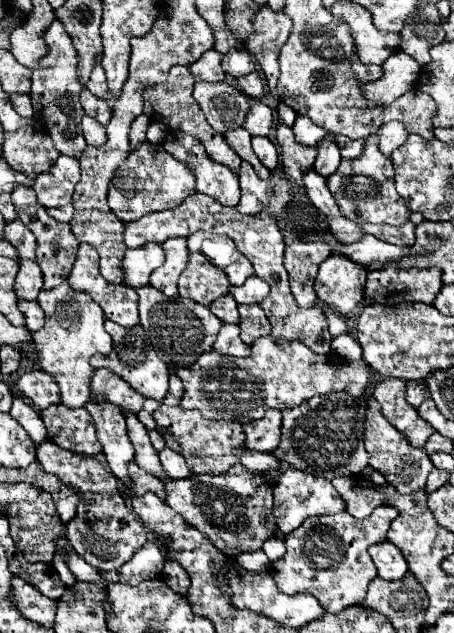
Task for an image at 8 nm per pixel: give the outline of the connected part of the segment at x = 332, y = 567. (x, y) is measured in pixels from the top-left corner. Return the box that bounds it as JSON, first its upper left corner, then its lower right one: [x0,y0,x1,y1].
[272,506,399,613]

